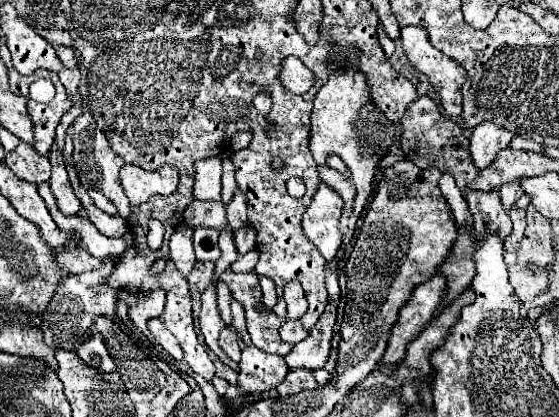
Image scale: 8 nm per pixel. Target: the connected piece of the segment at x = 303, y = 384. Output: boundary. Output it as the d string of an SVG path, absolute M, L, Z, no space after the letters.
M289 369L283 383L277 385L277 393L281 397L287 397L289 393L295 393L295 389L315 389L317 381L313 377L313 371L309 369Z

